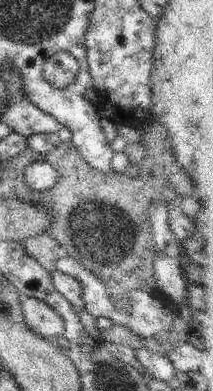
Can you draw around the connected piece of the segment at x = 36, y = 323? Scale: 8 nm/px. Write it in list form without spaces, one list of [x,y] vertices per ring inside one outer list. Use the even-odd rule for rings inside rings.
[[[34,297],[22,300],[23,315],[25,323],[31,331],[39,333],[47,341],[55,342],[61,335],[64,335],[64,321],[55,309],[51,309],[45,301],[39,301]]]

